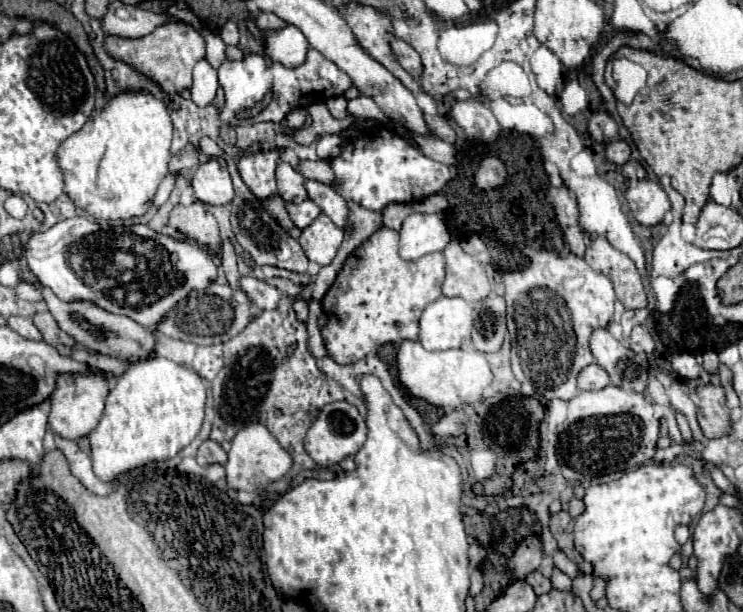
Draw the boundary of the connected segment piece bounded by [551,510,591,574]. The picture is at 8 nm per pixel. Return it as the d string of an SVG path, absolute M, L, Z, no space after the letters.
M565 510L551 516L551 534L555 536L559 548L567 554L567 558L575 562L583 574L591 574L591 564L585 562L573 546L573 518Z

